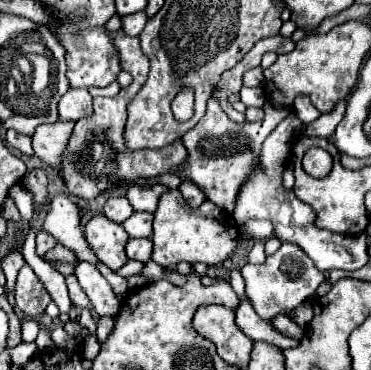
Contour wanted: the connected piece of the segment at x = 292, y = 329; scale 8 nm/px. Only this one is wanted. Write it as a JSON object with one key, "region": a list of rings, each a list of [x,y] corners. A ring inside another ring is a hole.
{"region":[[[280,314],[271,320],[274,328],[277,329],[281,334],[294,338],[296,340],[301,340],[305,332],[302,330],[292,319],[287,315]]]}

